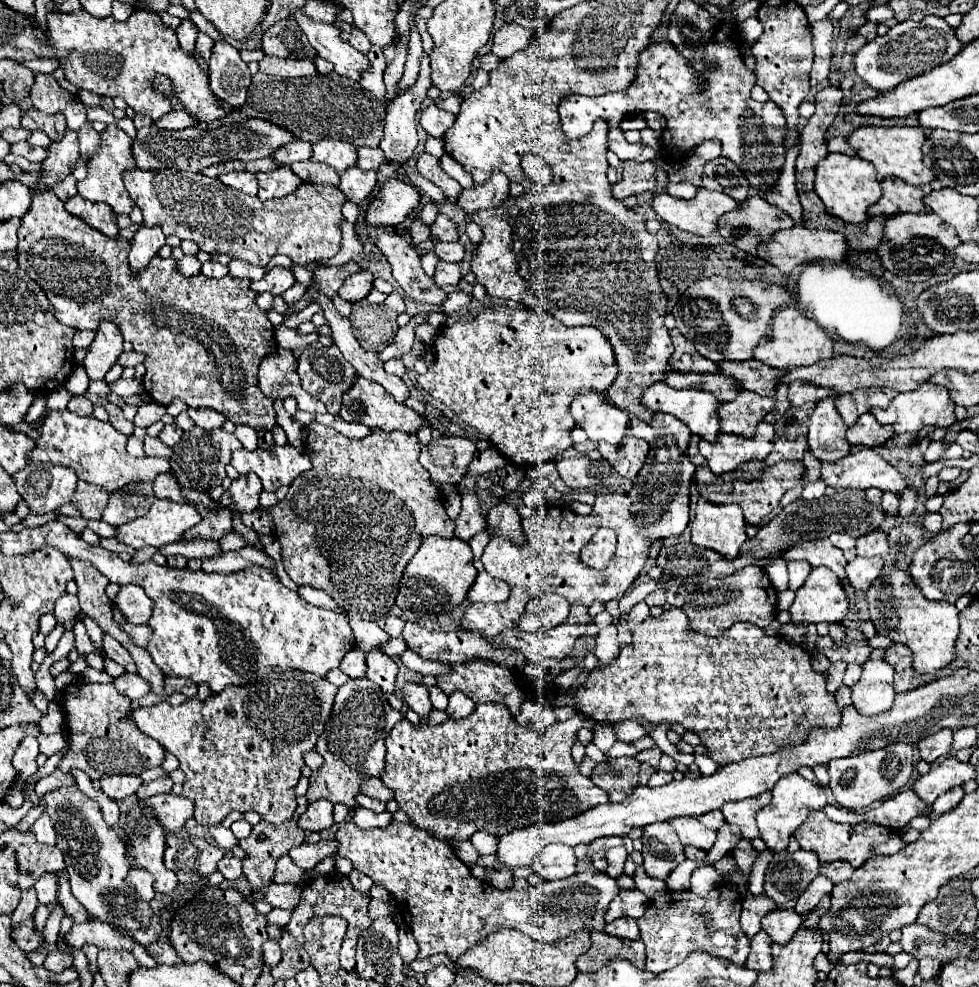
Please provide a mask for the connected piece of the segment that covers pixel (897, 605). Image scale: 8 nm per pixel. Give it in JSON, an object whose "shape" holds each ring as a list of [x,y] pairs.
{"shape":[[[894,568],[890,574],[880,576],[868,588],[866,596],[868,596],[868,604],[870,604],[870,620],[874,622],[876,632],[890,636],[894,642],[906,644],[914,652],[914,668],[920,674],[934,672],[954,660],[954,642],[958,636],[958,610],[956,610],[956,606],[950,602],[928,602],[928,598],[924,598],[920,594],[920,588],[912,582],[912,578],[908,578],[908,570]]]}

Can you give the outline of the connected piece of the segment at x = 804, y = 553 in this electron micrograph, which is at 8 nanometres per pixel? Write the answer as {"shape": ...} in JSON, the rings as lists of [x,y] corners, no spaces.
{"shape":[[[814,540],[814,542],[802,542],[794,544],[782,554],[784,560],[806,560],[814,568],[826,566],[830,568],[838,578],[846,578],[846,558],[840,548],[832,546],[832,542],[826,540]]]}

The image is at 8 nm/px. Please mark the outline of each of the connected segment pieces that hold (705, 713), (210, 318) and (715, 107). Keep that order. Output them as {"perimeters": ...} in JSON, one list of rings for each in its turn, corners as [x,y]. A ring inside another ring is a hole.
{"perimeters":[[[[670,608],[670,610],[666,610],[664,614],[660,614],[656,618],[650,616],[644,622],[640,622],[640,626],[636,626],[636,630],[632,632],[632,644],[622,646],[620,654],[610,664],[598,662],[598,666],[588,674],[586,682],[576,688],[572,698],[574,698],[574,708],[580,714],[590,716],[592,720],[604,722],[604,724],[614,724],[614,722],[620,722],[620,720],[636,720],[636,718],[644,718],[644,720],[648,720],[652,724],[660,724],[660,722],[682,724],[686,730],[690,730],[690,732],[700,736],[702,746],[708,750],[708,758],[712,758],[720,766],[730,764],[730,762],[738,762],[738,760],[750,758],[750,756],[772,754],[784,744],[800,744],[804,734],[806,734],[806,730],[810,730],[814,726],[834,728],[834,726],[840,724],[840,708],[836,706],[834,696],[828,694],[824,676],[812,670],[812,658],[800,644],[794,644],[794,642],[790,642],[790,640],[786,640],[784,636],[778,636],[778,634],[766,634],[764,628],[752,626],[752,622],[738,622],[726,634],[722,634],[718,638],[708,638],[708,636],[702,636],[702,634],[696,634],[696,632],[690,630],[688,616],[684,614],[682,608]]],[[[52,192],[32,196],[32,206],[22,218],[18,240],[16,260],[46,292],[58,322],[78,330],[98,330],[102,320],[116,322],[122,338],[132,342],[136,352],[144,352],[146,374],[142,378],[142,386],[152,400],[168,406],[174,398],[180,398],[192,408],[208,406],[224,414],[234,424],[246,424],[254,430],[272,430],[276,426],[274,402],[262,396],[256,372],[262,358],[272,354],[278,346],[274,340],[274,326],[266,318],[266,312],[256,304],[258,292],[248,286],[250,280],[238,280],[232,276],[212,280],[204,278],[204,274],[186,278],[178,270],[178,262],[174,258],[160,258],[158,254],[142,272],[134,274],[128,262],[130,240],[120,236],[108,238],[90,228],[82,218],[68,214],[64,202],[60,202]]],[[[722,22],[704,50],[706,70],[696,76],[696,70],[690,70],[690,62],[684,62],[684,56],[672,42],[650,42],[650,46],[640,52],[640,66],[636,68],[636,78],[628,90],[604,96],[564,98],[558,108],[562,130],[568,138],[584,136],[598,118],[604,118],[610,128],[616,128],[626,114],[654,110],[666,118],[660,154],[664,154],[668,162],[680,162],[684,154],[692,152],[704,140],[720,140],[722,156],[744,172],[750,186],[764,190],[764,186],[772,186],[772,182],[780,178],[786,154],[786,118],[774,102],[756,102],[750,98],[756,76],[744,66],[740,44],[736,24]],[[700,82],[704,82],[704,90],[700,90]]]]}

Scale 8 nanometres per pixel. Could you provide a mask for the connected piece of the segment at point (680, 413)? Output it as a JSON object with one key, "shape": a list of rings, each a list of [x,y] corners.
{"shape":[[[654,382],[642,396],[642,406],[652,410],[652,412],[666,412],[666,414],[672,414],[676,416],[678,420],[682,420],[692,434],[698,434],[700,438],[708,440],[708,442],[716,442],[716,436],[720,434],[720,426],[718,426],[718,400],[704,392],[704,390],[692,390],[692,388],[684,388],[684,390],[676,390],[676,388],[670,388],[668,384],[664,382]]]}

